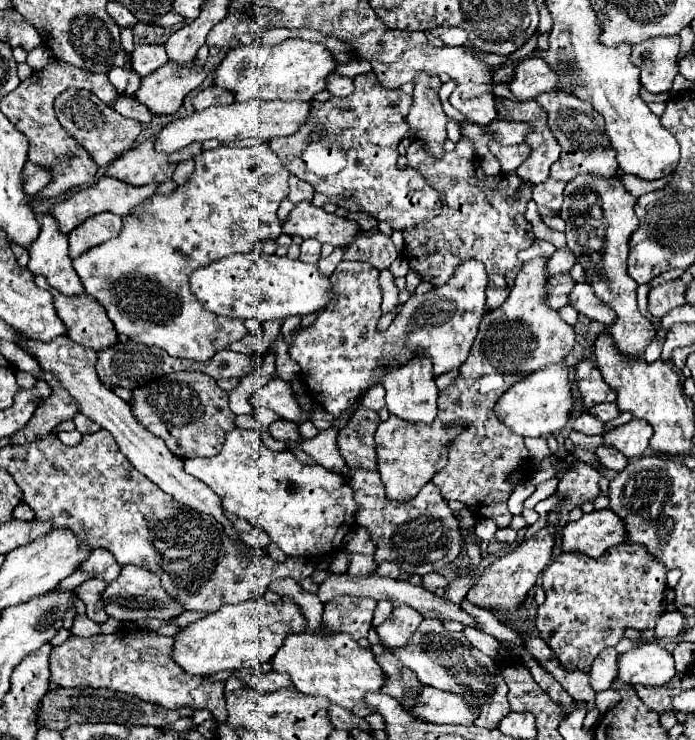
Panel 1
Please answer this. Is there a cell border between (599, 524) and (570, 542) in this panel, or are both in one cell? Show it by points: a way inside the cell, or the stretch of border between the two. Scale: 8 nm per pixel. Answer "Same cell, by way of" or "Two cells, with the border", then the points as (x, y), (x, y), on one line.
Same cell, by way of (585, 522)

